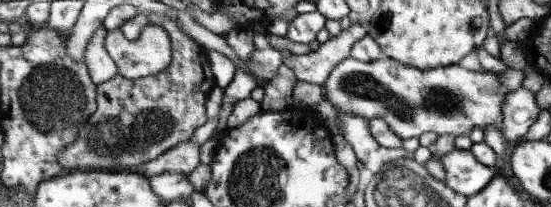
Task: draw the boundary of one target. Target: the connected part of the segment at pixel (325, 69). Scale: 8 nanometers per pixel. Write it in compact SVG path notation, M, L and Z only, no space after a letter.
M358 21L347 30L342 30L340 35L330 37L315 52L296 55L282 50L283 63L294 71L299 80L323 86L337 65L350 57L354 44L364 39L366 34L366 29Z

